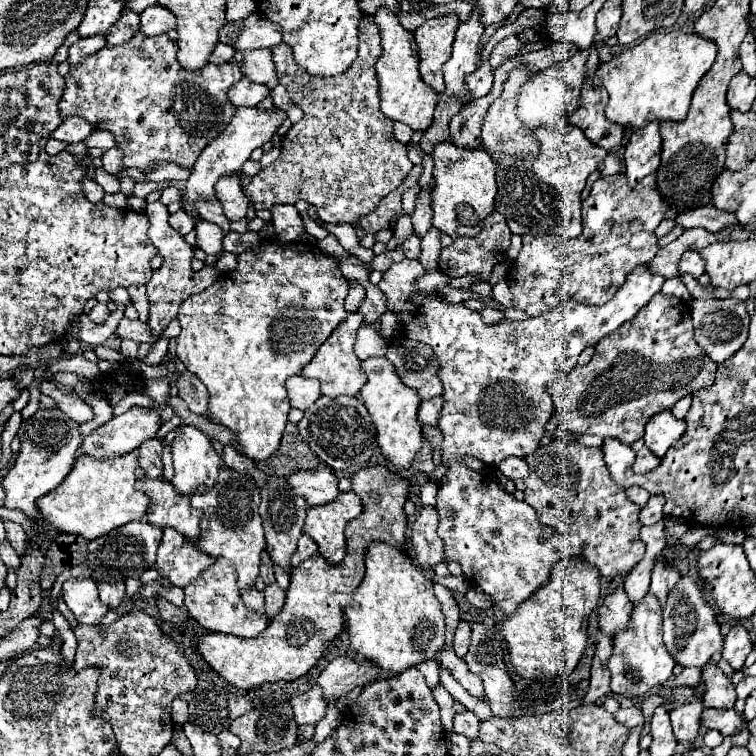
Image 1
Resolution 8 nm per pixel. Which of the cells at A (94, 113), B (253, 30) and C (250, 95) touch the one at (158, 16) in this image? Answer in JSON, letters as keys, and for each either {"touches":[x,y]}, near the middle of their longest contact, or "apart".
{"A":{"touches":[152,36]},"B":"apart","C":"apart"}

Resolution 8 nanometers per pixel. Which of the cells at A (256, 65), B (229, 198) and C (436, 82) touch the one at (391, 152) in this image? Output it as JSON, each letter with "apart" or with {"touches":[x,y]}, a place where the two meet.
{"A":{"touches":[274,66]},"B":{"touches":[245,195]},"C":"apart"}

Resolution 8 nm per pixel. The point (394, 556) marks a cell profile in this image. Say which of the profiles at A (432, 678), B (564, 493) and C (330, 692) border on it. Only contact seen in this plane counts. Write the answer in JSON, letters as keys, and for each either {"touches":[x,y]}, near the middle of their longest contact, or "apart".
{"A":{"touches":[427,660]},"B":"apart","C":{"touches":[373,664]}}

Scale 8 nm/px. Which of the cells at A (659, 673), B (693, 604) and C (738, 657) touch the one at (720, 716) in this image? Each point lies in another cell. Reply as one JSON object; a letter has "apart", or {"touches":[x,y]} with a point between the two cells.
{"A":"apart","B":"apart","C":"apart"}

